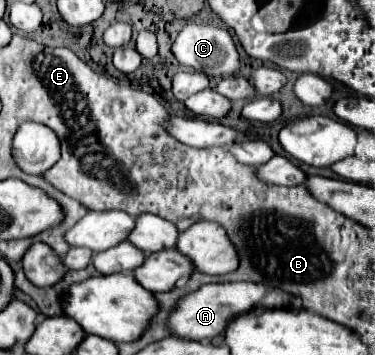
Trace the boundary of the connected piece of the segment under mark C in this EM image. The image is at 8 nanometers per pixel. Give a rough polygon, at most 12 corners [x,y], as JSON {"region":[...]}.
{"region":[[187,23],[173,43],[177,61],[209,77],[235,75],[231,35]]}

